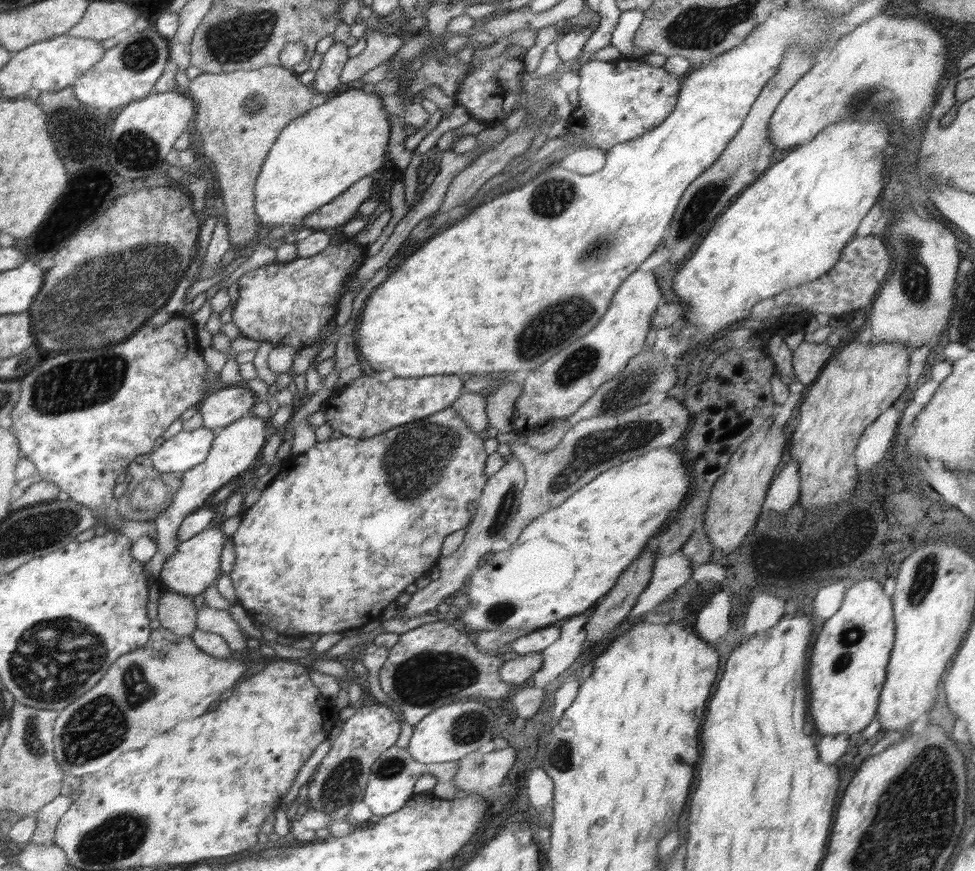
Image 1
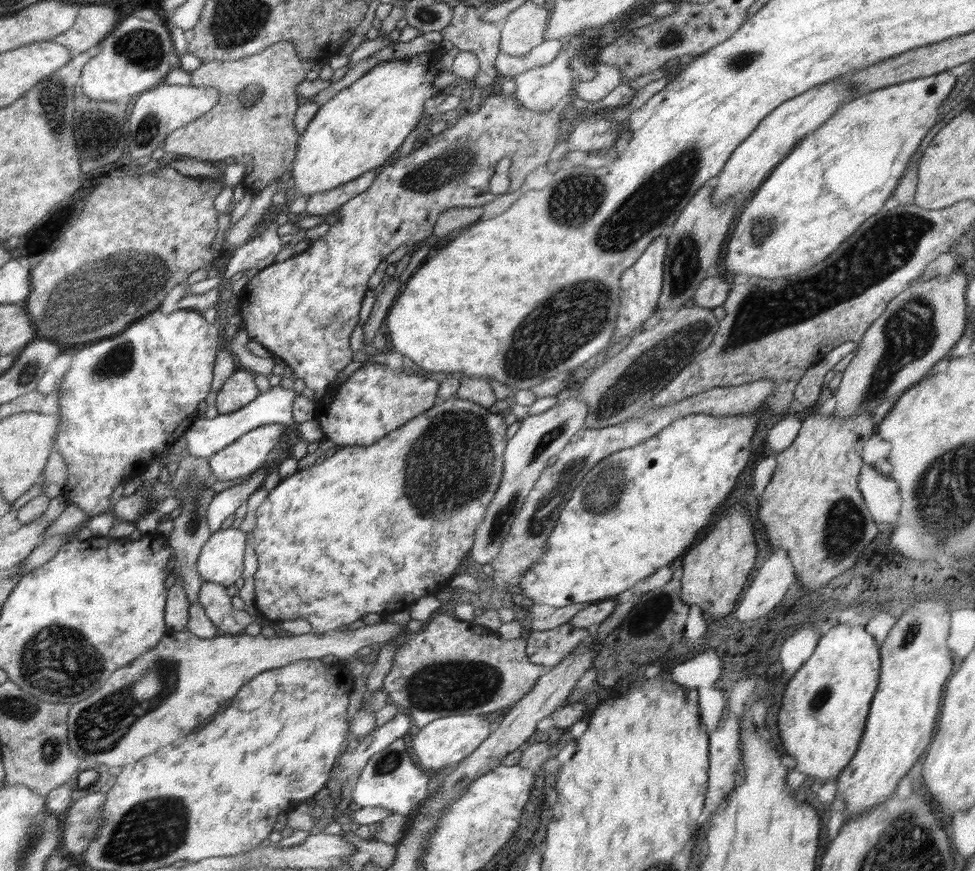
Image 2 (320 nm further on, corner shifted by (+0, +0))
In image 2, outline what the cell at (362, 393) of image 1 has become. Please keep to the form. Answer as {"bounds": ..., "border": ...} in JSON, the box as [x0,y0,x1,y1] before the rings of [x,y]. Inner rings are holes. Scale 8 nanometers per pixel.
{"bounds":[314,363,440,447],"border":[[[364,363],[343,383],[337,385],[333,391],[319,398],[315,406],[314,419],[320,424],[324,439],[332,440],[337,447],[370,446],[378,442],[383,436],[399,429],[400,426],[416,418],[425,410],[435,405],[440,382],[427,377],[392,370],[388,365],[381,363]]]}

